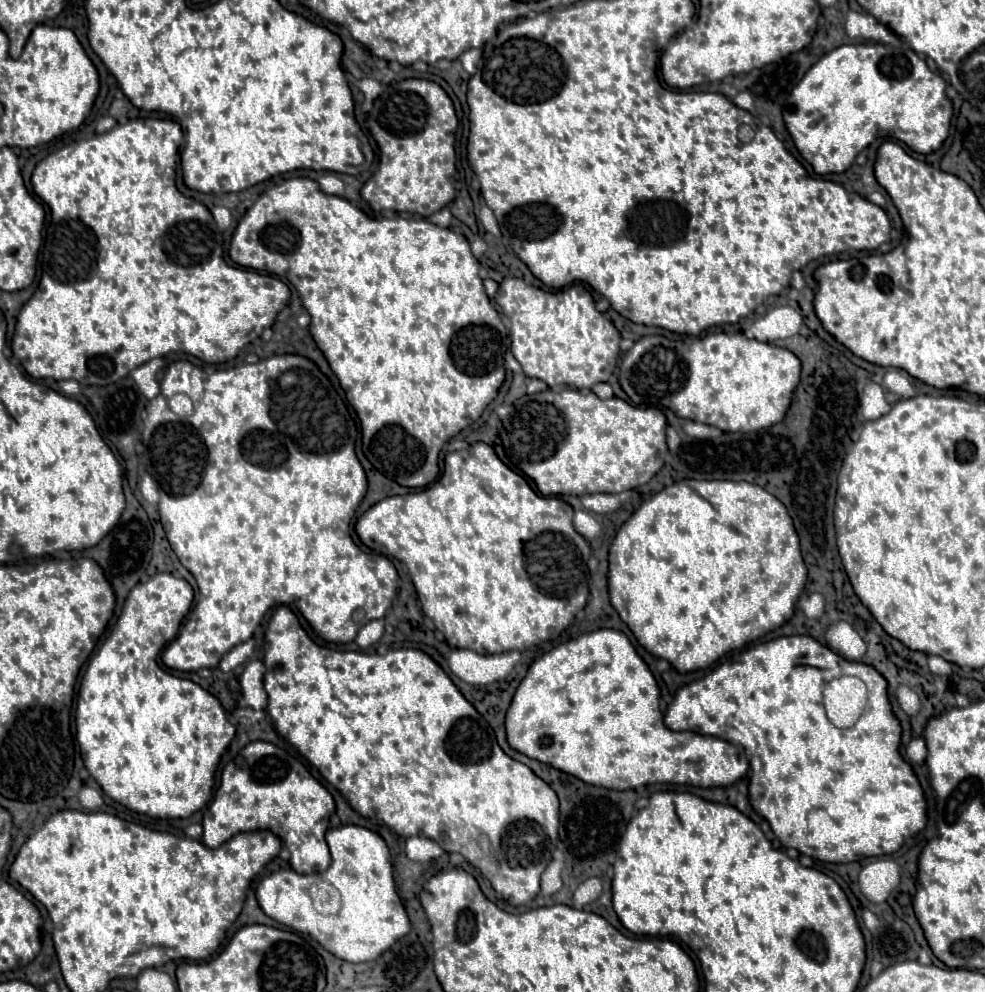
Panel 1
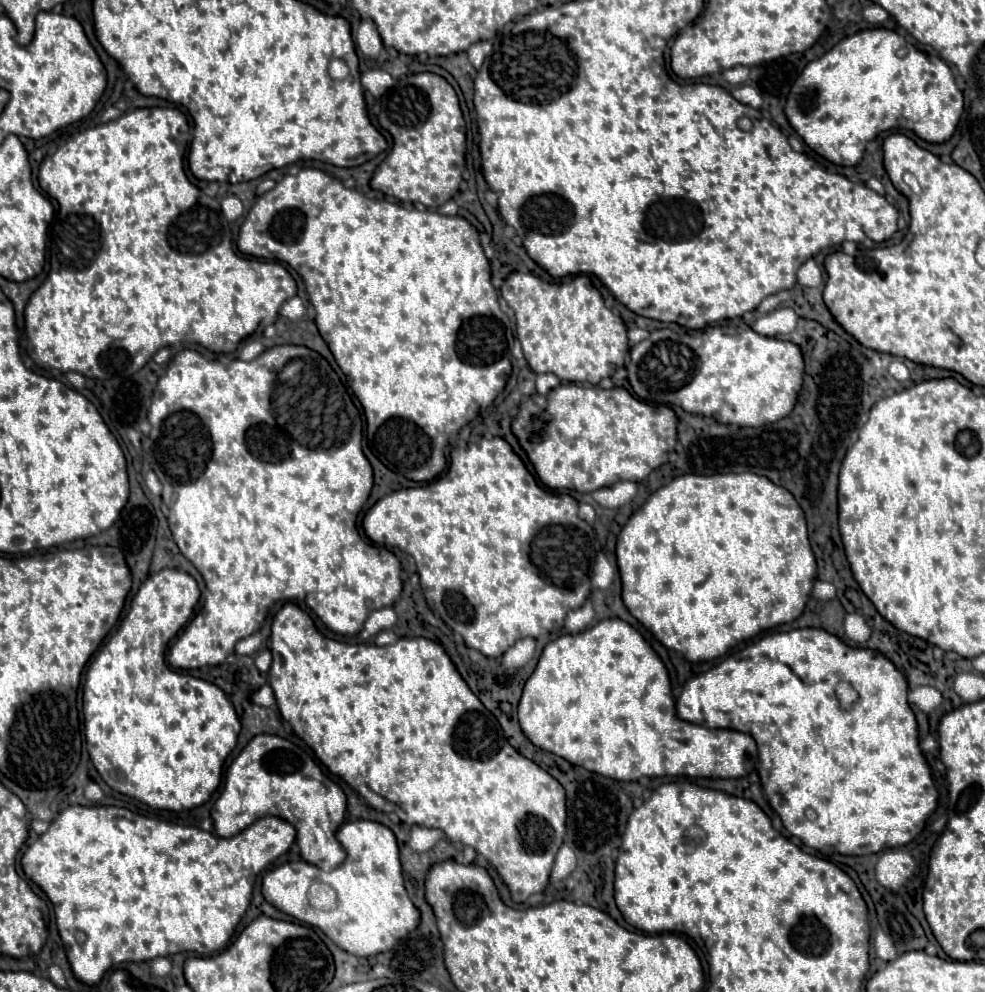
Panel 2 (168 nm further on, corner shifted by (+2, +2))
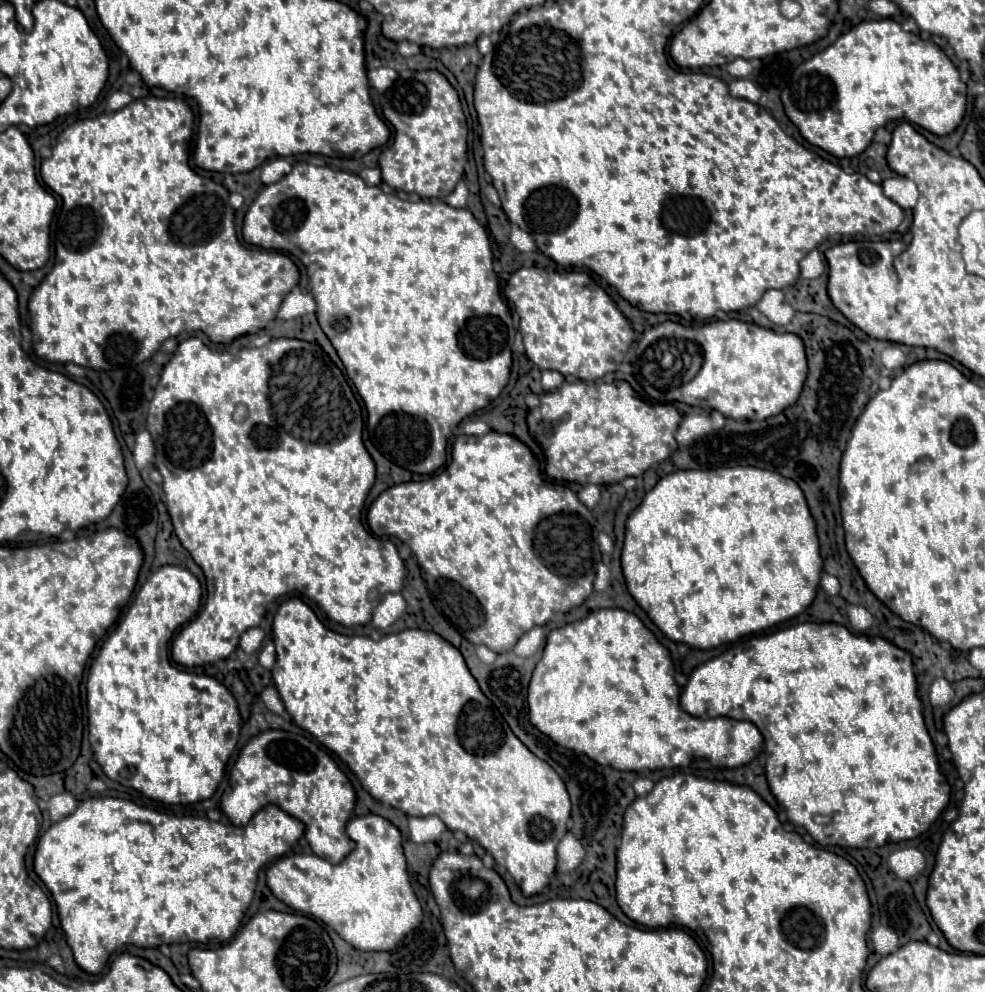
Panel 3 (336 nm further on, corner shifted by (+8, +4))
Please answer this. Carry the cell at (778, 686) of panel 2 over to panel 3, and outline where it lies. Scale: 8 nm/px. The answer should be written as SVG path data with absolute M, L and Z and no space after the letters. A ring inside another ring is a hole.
M804 622L804 624L790 626L786 630L750 636L750 638L742 638L742 640L748 640L746 648L742 644L732 646L726 652L722 652L718 658L704 662L702 666L698 666L692 672L686 688L680 694L680 706L696 718L728 716L728 718L736 718L736 720L750 720L752 724L756 724L760 728L760 732L764 736L764 750L768 754L766 768L764 768L766 780L768 780L770 792L776 796L778 804L782 804L784 810L788 812L788 820L794 826L802 826L814 838L814 842L820 840L818 842L820 846L838 844L838 846L854 846L854 848L876 848L876 846L884 846L884 844L892 844L892 842L910 840L910 838L916 838L922 832L926 832L930 828L930 824L938 818L938 814L944 810L944 806L948 804L950 786L938 768L934 744L924 726L922 704L916 696L916 676L912 672L912 656L882 638L854 636L844 626L838 626L838 624ZM848 794L854 794L848 804L848 806L852 806L852 814L842 814L842 806L846 806ZM816 816L822 816L822 824L818 824ZM824 840L830 840L830 842L824 842ZM834 840L840 840L840 842L834 842Z

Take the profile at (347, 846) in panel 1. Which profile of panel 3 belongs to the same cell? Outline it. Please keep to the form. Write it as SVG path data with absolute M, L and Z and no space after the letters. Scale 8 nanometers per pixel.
M376 814L352 818L348 832L350 840L356 846L340 864L330 864L322 858L316 858L314 854L284 856L266 870L266 884L278 900L302 914L322 920L356 950L392 950L408 932L412 932L422 922L422 908L406 872L400 832L392 822Z

